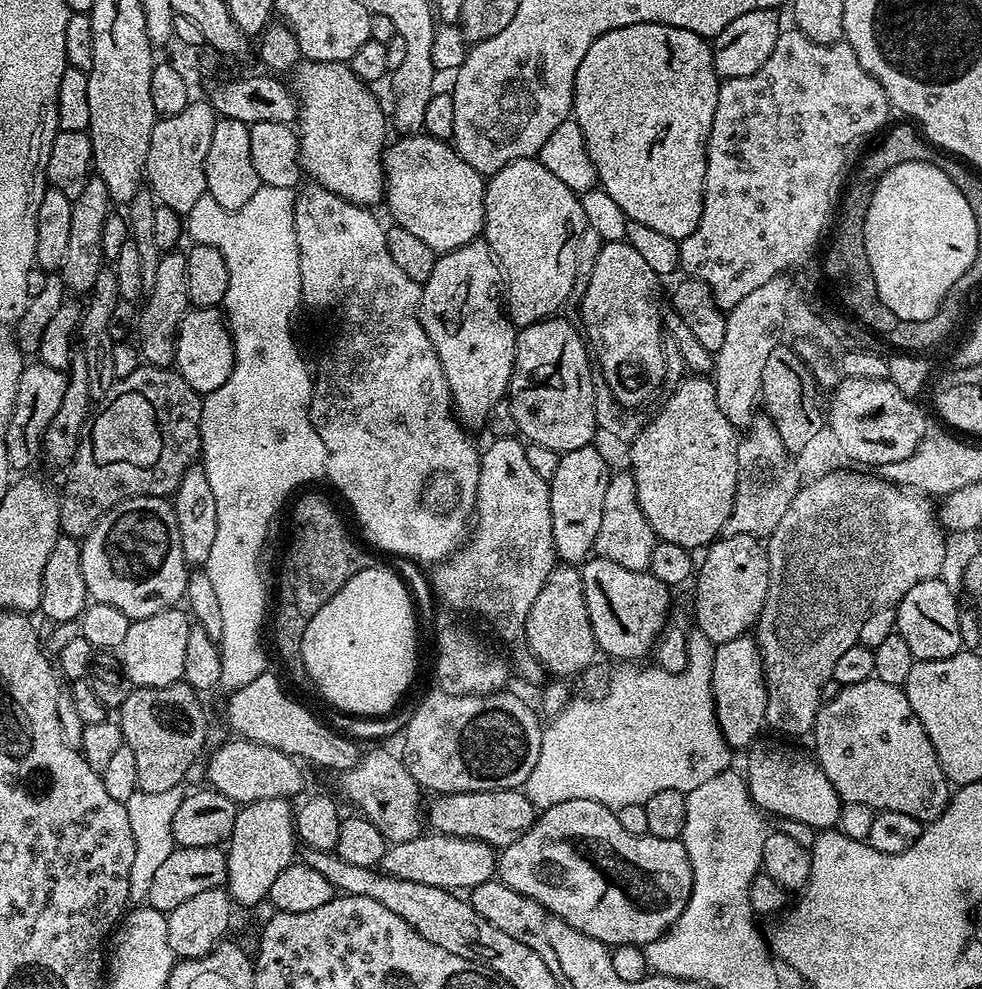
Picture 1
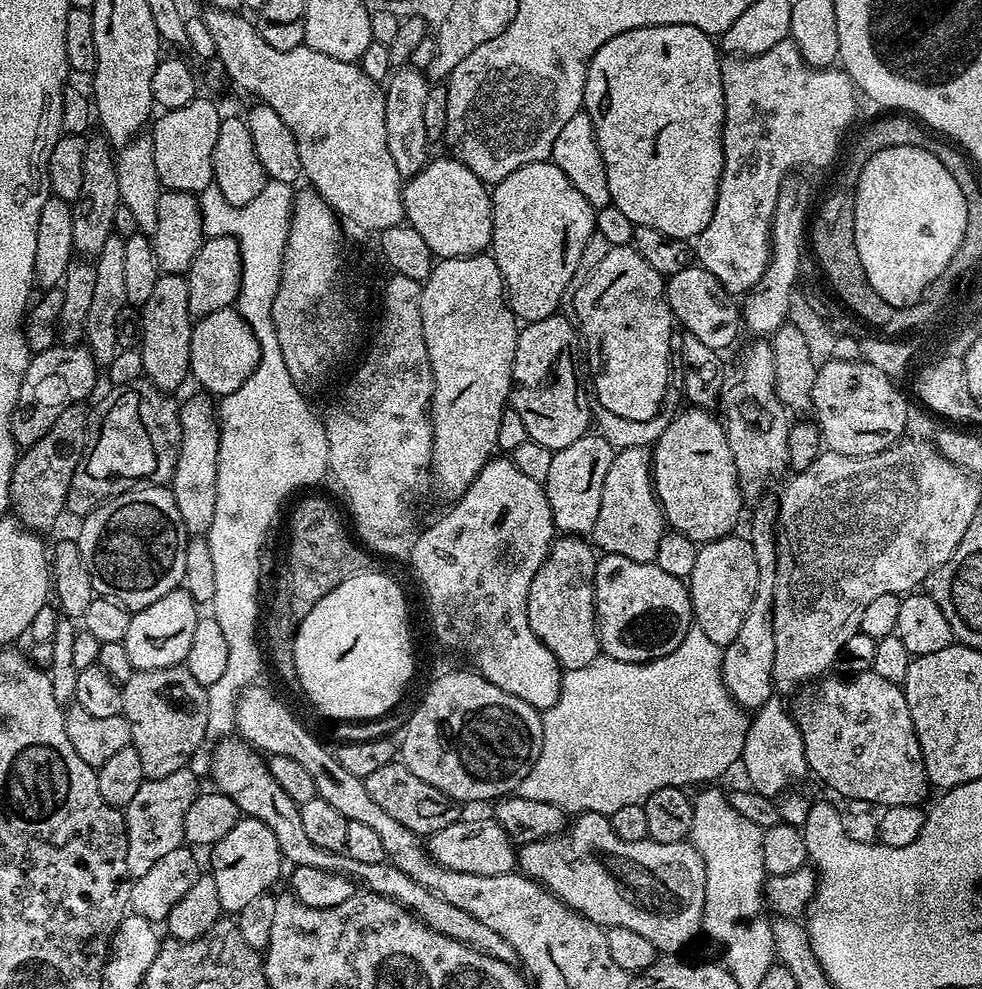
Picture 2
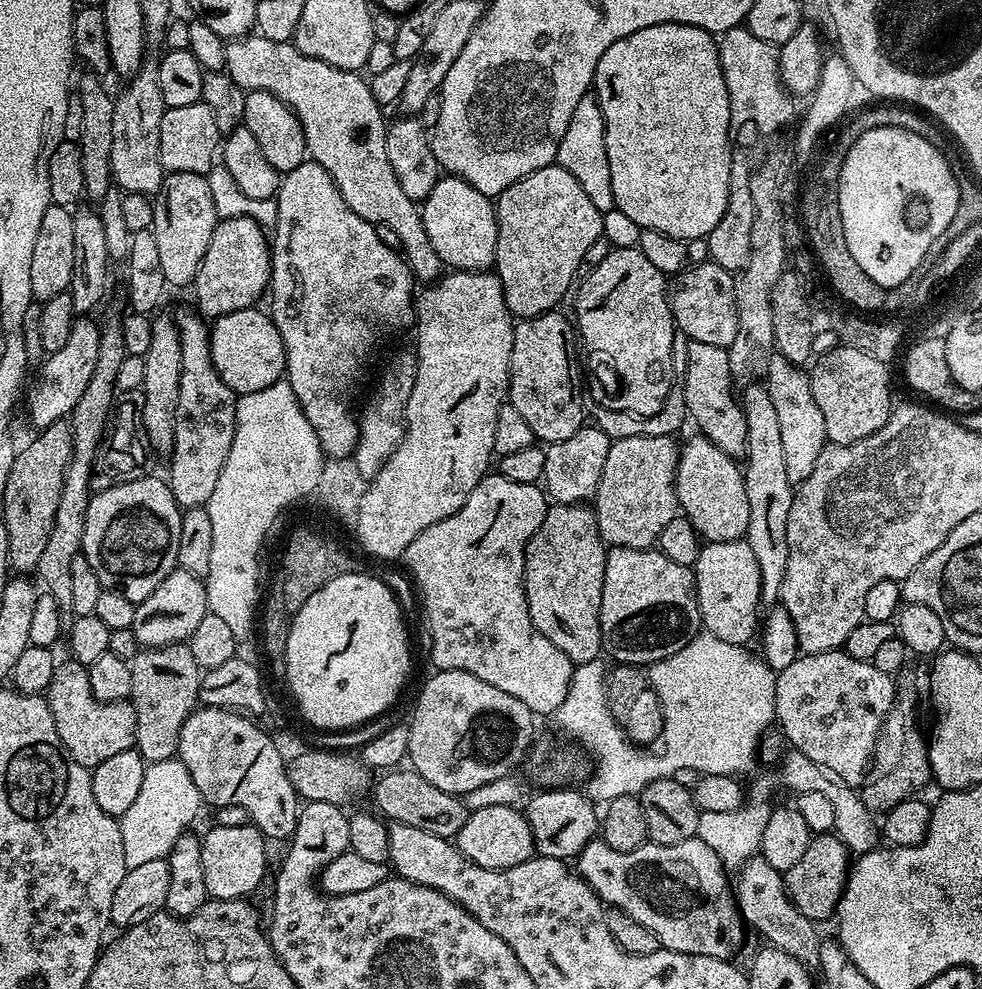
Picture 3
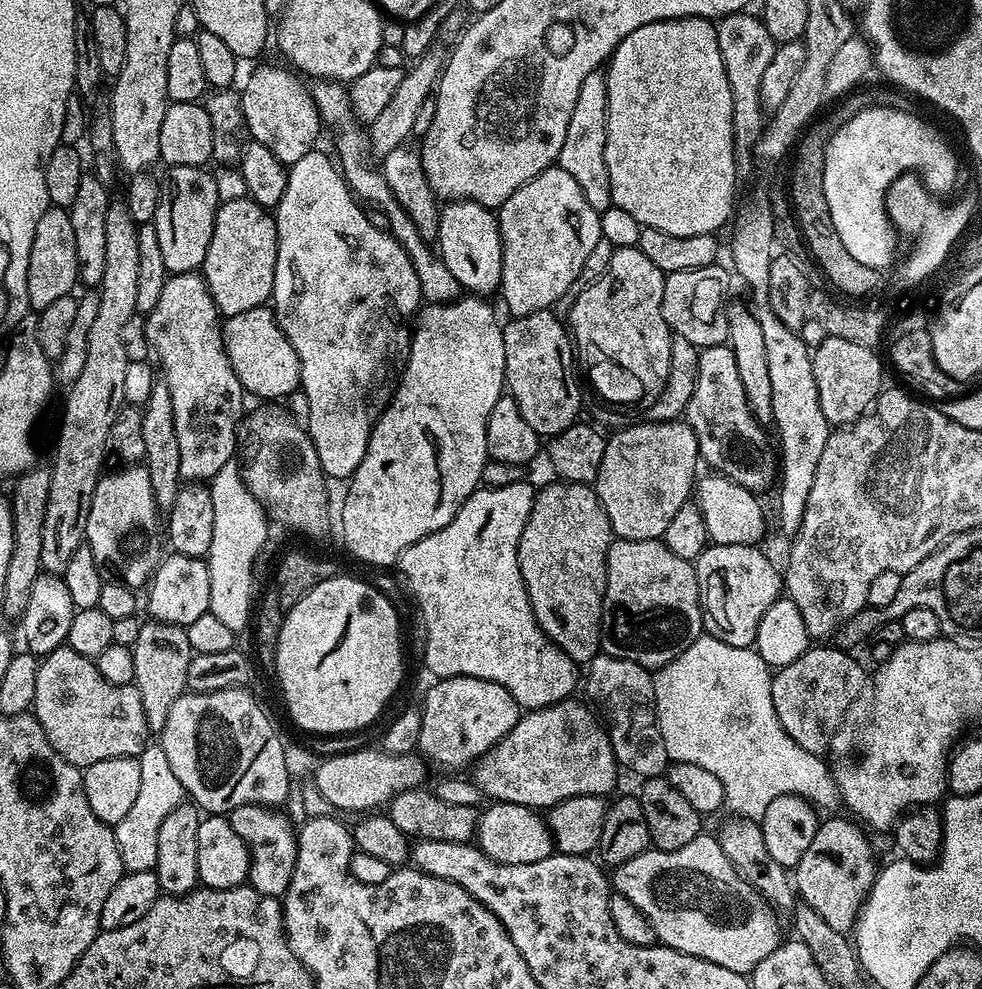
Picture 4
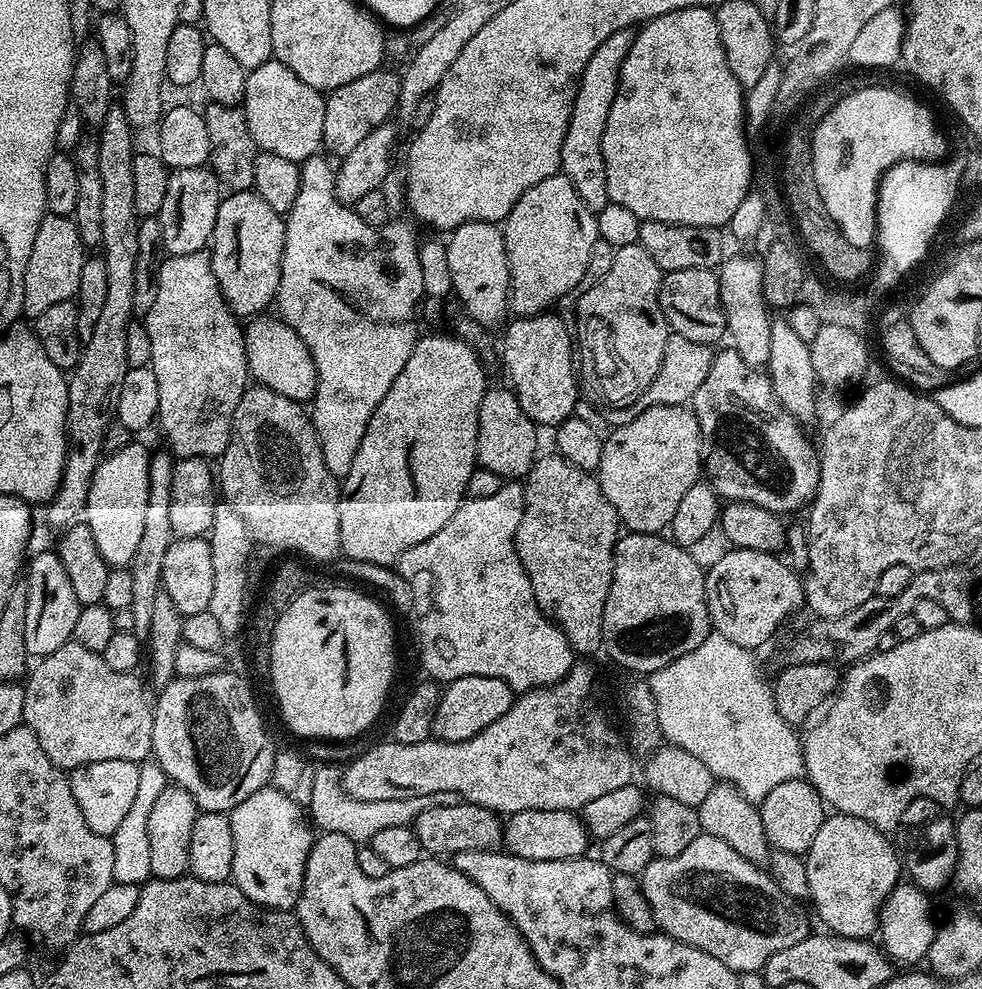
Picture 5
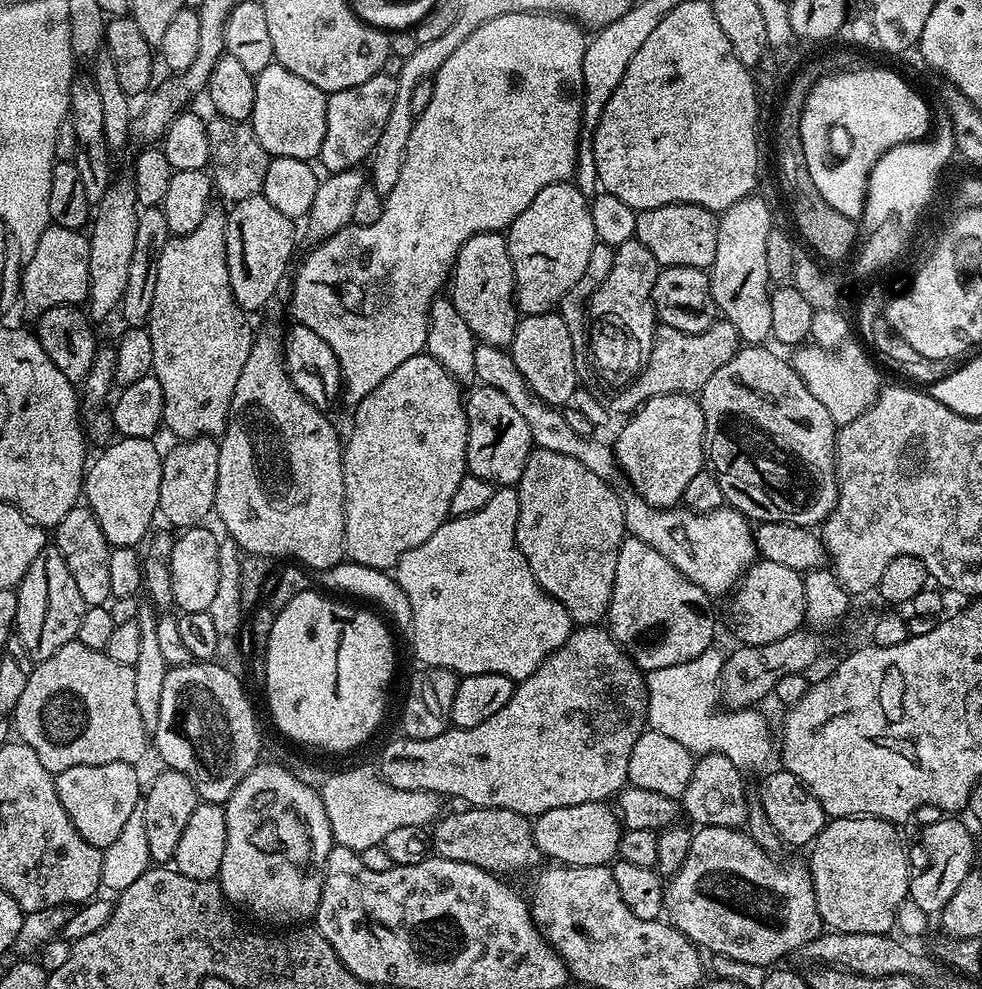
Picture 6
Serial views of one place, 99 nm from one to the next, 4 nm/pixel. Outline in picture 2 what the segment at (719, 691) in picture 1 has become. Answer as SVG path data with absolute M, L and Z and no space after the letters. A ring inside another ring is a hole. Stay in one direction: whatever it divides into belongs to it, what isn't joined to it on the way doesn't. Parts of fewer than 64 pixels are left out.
M761 498L755 501L752 525L746 531L746 539L752 543L754 558L758 558L758 586L754 586L754 602L738 629L734 642L724 649L722 676L726 690L745 710L761 708L774 695L772 671L774 670L774 582L778 578L776 565L776 519L780 509L779 499Z

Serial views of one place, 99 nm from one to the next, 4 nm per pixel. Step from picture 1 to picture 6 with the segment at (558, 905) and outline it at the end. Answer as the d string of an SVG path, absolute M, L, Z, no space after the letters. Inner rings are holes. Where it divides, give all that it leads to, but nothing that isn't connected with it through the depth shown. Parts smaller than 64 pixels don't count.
M717 824L697 827L692 833L690 854L686 854L682 870L667 877L663 885L667 923L705 953L737 959L738 962L772 966L783 961L780 959L791 952L799 953L822 934L818 902L814 898L814 882L807 863L780 863L784 862L766 854L766 850L762 850L762 846L758 846L747 831L723 828Z

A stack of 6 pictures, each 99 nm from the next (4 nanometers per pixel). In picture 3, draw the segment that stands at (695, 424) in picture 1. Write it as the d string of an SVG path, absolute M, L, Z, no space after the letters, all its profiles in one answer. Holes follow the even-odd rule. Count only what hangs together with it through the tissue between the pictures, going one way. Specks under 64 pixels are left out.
M693 434L680 448L680 461L676 463L676 497L680 503L679 511L694 526L701 541L713 544L714 542L730 542L743 540L747 537L750 526L750 502L746 502L746 486L741 465L733 457L728 456L705 436Z

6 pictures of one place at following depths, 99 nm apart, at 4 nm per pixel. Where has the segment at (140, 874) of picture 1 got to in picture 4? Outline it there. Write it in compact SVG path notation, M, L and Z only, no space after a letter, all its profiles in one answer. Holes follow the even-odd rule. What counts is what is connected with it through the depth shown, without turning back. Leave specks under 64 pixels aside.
M149 744L138 757L141 767L141 785L137 797L130 806L126 817L114 826L116 841L122 864L127 872L151 871L157 862L157 838L162 818L179 805L184 798L184 791L178 778L170 768L165 751L158 744Z

